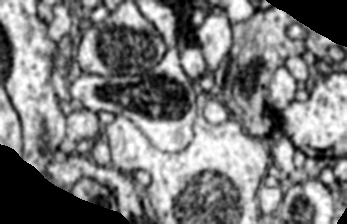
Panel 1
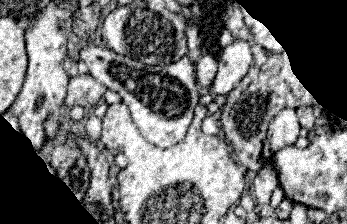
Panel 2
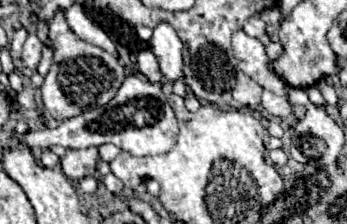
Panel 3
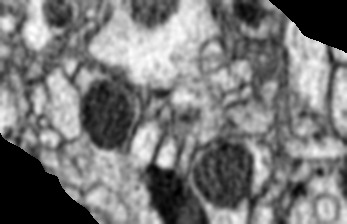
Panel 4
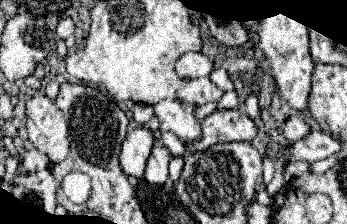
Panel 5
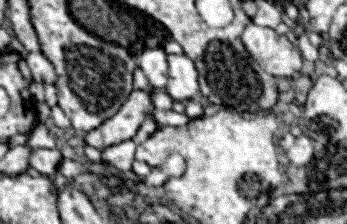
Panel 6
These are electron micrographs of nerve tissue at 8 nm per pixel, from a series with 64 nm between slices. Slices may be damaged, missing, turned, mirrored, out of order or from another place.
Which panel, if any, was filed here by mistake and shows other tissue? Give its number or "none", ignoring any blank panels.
none

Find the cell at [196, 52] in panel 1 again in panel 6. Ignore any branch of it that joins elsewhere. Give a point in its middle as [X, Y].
[154, 62]

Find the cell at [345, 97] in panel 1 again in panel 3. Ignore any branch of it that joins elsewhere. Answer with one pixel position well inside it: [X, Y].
[307, 58]

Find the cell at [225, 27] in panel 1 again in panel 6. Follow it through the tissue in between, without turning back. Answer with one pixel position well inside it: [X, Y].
[183, 86]

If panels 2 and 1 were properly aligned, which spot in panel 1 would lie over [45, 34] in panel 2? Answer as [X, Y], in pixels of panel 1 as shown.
[26, 83]

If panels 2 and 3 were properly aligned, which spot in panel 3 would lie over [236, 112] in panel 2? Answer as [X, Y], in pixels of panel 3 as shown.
[201, 72]

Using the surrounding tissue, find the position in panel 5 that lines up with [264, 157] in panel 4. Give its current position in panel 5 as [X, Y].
[252, 162]

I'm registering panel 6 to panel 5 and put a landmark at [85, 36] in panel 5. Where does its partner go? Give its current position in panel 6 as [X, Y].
[279, 150]

